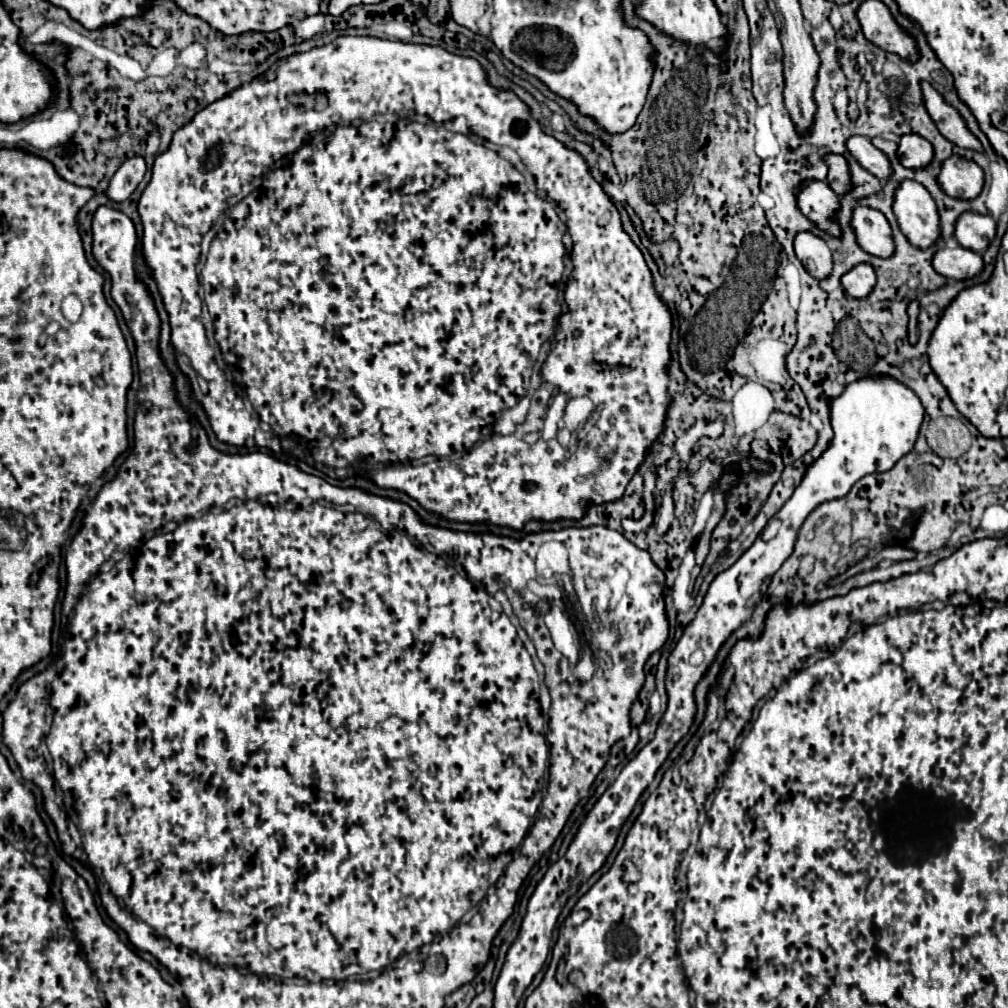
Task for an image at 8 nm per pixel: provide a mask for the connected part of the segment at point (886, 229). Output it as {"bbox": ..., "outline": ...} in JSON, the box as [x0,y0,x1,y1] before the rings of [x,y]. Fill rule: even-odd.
{"bbox":[852,207,894,257],"outline":[[[856,207],[852,211],[852,229],[858,245],[876,257],[890,257],[894,251],[892,229],[886,217],[870,207]]]}

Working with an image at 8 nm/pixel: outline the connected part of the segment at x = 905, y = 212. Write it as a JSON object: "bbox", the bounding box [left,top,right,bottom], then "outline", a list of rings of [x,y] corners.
{"bbox":[894,181,940,249],"outline":[[[900,181],[894,189],[894,215],[908,241],[920,249],[926,249],[940,237],[938,209],[932,195],[924,185],[916,181]]]}

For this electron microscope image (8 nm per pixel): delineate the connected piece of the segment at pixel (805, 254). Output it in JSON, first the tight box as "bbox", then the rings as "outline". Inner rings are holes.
{"bbox":[794,231,832,279],"outline":[[[800,231],[794,239],[794,251],[812,277],[824,279],[830,275],[832,249],[822,237],[816,237],[812,231]]]}

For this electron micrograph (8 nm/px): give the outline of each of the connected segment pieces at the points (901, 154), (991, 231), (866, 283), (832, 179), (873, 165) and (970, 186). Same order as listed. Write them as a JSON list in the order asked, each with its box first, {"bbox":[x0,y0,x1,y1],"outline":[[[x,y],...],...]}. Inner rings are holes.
[{"bbox":[898,135,932,167],"outline":[[[902,135],[898,141],[898,159],[904,167],[924,167],[932,161],[932,145],[920,135]]]},{"bbox":[954,211,996,251],"outline":[[[966,211],[956,219],[954,237],[958,243],[972,251],[982,251],[996,235],[996,221],[990,215]]]},{"bbox":[840,263,876,299],"outline":[[[858,263],[848,273],[842,275],[840,283],[842,283],[842,287],[846,289],[848,295],[852,295],[856,299],[866,297],[872,291],[872,287],[876,285],[874,267],[870,263]]]},{"bbox":[824,153,850,193],"outline":[[[826,153],[824,163],[828,167],[828,185],[832,187],[834,193],[846,193],[850,189],[850,173],[848,173],[848,163],[844,157],[838,157],[834,153]]]},{"bbox":[846,135,890,179],"outline":[[[852,135],[846,141],[846,149],[850,151],[850,155],[872,175],[876,175],[878,179],[888,177],[890,169],[888,169],[888,159],[882,151],[878,151],[868,137],[860,137],[860,135]]]},{"bbox":[936,155,984,199],"outline":[[[952,155],[942,163],[936,181],[948,197],[974,199],[982,191],[984,173],[974,161]]]}]

